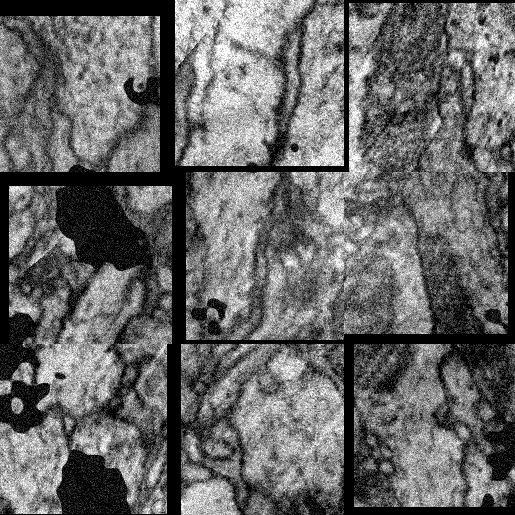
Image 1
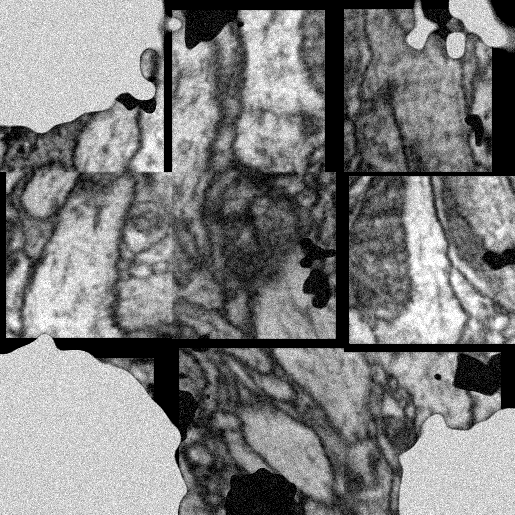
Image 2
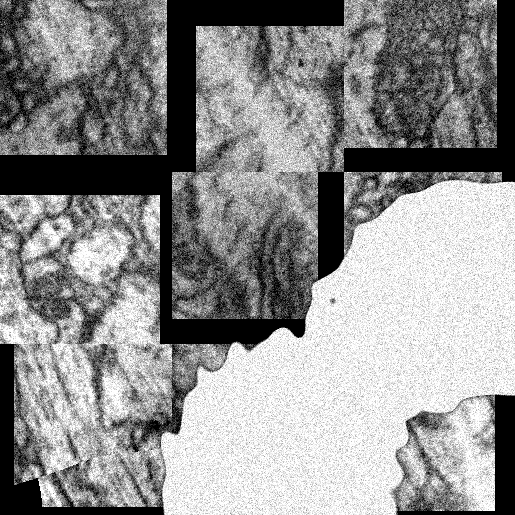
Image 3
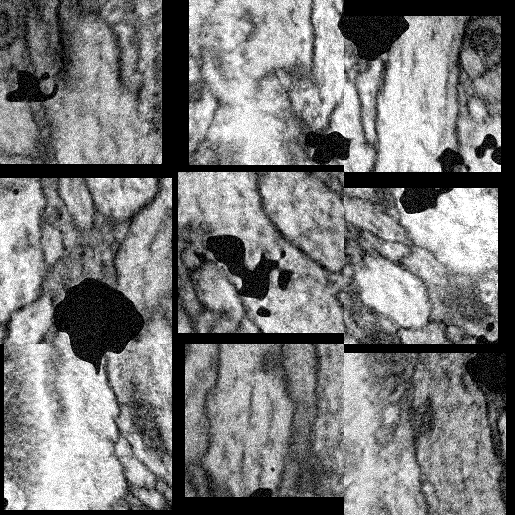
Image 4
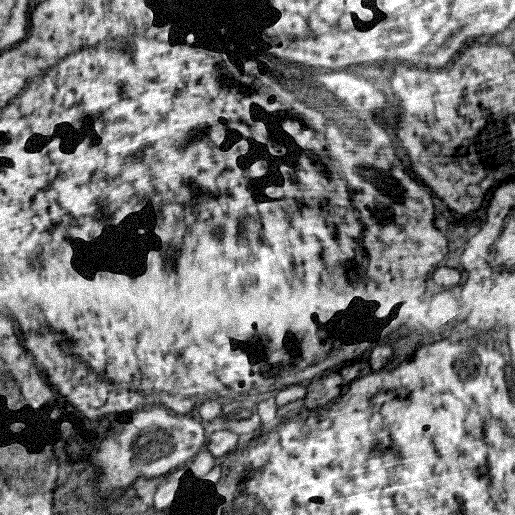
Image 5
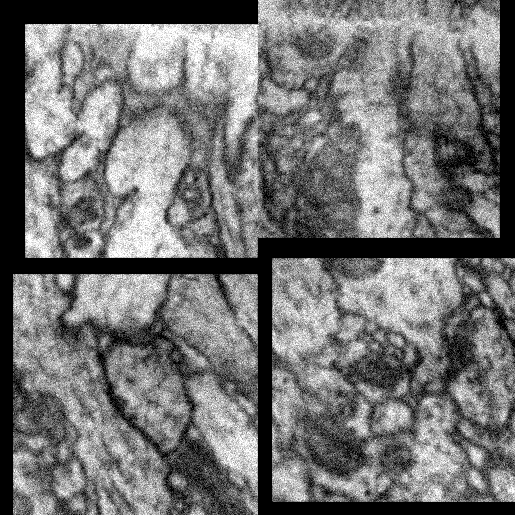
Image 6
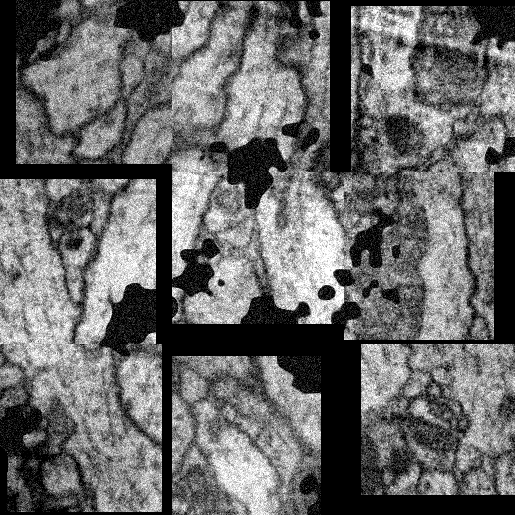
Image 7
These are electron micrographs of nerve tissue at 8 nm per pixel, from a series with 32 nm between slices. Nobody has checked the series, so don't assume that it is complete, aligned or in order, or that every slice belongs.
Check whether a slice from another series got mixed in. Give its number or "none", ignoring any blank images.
5

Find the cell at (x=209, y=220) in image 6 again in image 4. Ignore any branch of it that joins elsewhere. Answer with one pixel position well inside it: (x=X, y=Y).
(x=9, y=58)

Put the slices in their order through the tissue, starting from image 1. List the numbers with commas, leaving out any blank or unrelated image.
1, 3, 2, 4, 7, 6

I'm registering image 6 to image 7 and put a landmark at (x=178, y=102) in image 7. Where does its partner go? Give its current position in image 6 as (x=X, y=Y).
(x=138, y=73)

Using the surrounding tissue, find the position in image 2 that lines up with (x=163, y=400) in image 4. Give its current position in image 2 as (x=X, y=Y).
(x=480, y=221)

